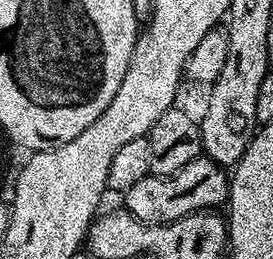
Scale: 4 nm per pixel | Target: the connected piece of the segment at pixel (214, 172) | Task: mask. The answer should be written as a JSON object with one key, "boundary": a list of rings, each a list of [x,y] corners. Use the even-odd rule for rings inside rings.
{"boundary":[[[202,157],[183,165],[174,175],[148,175],[129,191],[124,192],[124,210],[133,214],[144,223],[169,223],[172,219],[182,219],[185,215],[194,215],[197,211],[217,209],[228,200],[229,180],[226,168],[214,159]]]}

